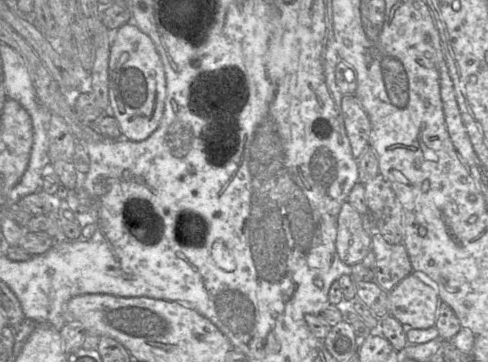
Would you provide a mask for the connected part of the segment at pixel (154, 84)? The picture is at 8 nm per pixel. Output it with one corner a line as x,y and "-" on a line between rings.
129,22
117,29
115,38
110,47
110,56
109,56
109,66
108,66
108,74
109,74
109,110
105,113
110,113
113,115
121,130
122,138
132,142
138,142
145,140
148,138
159,126
161,119
163,117
164,108
165,108
165,100
166,100
166,76
164,66
161,60
159,53
153,43
153,41
143,33
134,23

